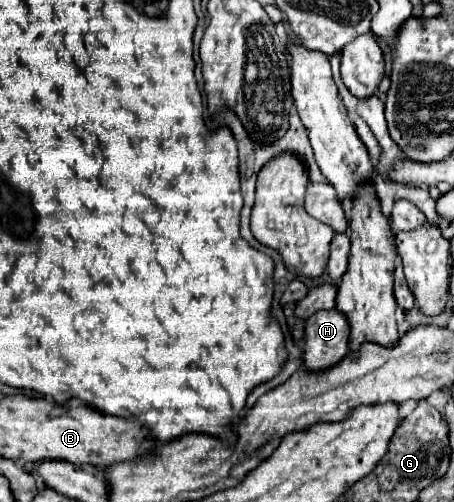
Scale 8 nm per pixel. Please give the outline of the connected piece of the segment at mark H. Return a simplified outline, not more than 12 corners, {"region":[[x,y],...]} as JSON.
{"region":[[338,309],[306,321],[304,365],[328,369],[348,353],[350,323]]}

